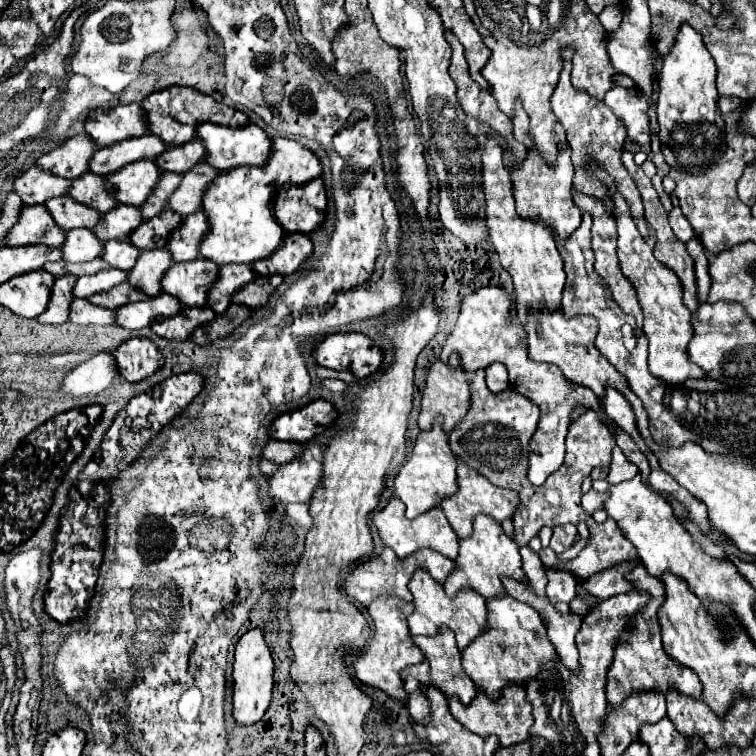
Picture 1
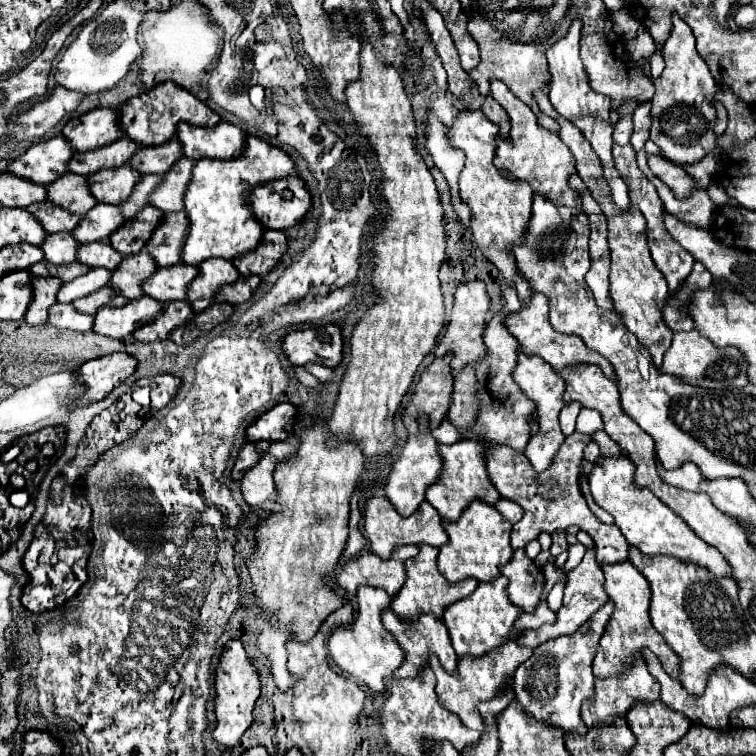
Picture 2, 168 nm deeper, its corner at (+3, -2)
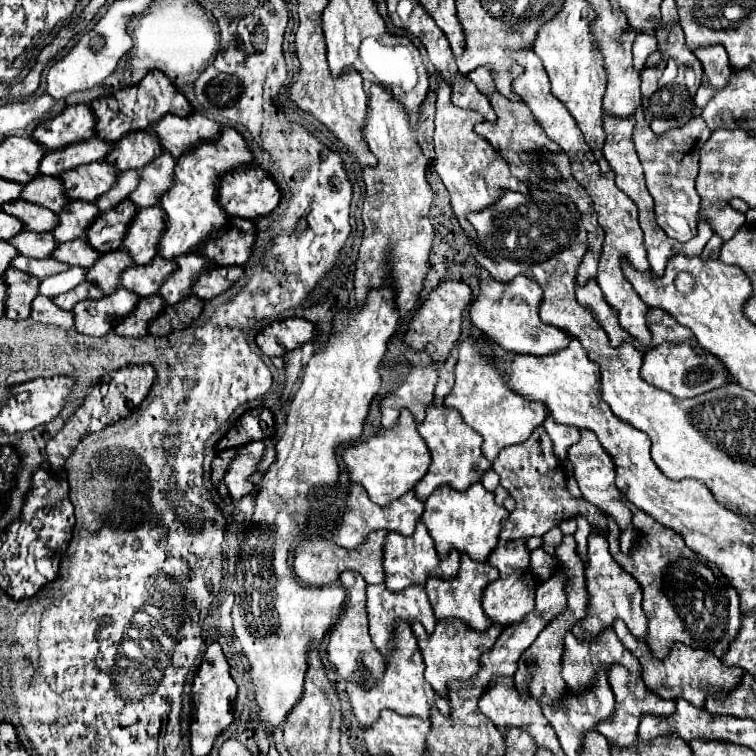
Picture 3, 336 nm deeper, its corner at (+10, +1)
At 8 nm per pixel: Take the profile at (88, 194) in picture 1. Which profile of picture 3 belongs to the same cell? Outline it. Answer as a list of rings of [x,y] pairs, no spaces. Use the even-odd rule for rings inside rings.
[[[38,174],[30,184],[24,186],[20,198],[44,206],[52,212],[60,212],[68,204],[66,192],[62,192],[62,180],[58,176]]]

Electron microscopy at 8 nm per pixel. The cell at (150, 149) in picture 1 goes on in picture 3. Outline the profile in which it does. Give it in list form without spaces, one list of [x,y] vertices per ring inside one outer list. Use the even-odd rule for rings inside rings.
[[[94,136],[90,140],[70,144],[62,150],[46,152],[46,156],[42,158],[42,164],[40,164],[40,172],[48,174],[48,176],[60,176],[62,172],[72,170],[76,166],[104,160],[106,152],[108,152],[108,142]]]

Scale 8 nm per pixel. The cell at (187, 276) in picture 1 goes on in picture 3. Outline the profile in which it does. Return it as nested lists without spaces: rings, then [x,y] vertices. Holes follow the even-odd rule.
[[[156,256],[146,266],[130,266],[120,282],[124,288],[136,292],[138,296],[152,296],[158,292],[160,284],[170,278],[170,274],[176,270],[174,260],[166,260],[162,256]]]

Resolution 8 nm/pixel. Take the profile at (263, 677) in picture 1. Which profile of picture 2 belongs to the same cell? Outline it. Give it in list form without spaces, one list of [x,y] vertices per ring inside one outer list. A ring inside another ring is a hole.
[[[229,641],[219,657],[215,667],[215,717],[217,725],[213,729],[213,739],[219,747],[233,747],[239,743],[241,735],[253,723],[253,707],[259,697],[259,675],[255,667],[251,667],[247,653],[241,641]]]

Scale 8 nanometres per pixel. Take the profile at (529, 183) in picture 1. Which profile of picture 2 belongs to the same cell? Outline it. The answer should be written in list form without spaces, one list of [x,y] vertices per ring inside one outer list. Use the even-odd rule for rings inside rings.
[[[491,79],[491,95],[495,97],[495,101],[501,103],[501,107],[507,111],[511,119],[511,131],[509,131],[511,141],[497,139],[497,159],[495,159],[497,167],[507,169],[519,181],[527,181],[535,193],[549,195],[549,199],[553,199],[553,203],[557,205],[581,207],[579,193],[571,189],[567,183],[569,175],[575,173],[575,159],[571,151],[561,143],[557,133],[541,127],[537,123],[537,115],[529,109],[529,105],[519,101],[505,83]]]

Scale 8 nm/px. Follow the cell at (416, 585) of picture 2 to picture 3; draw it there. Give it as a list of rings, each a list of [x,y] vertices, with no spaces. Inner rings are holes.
[[[418,522],[416,532],[412,536],[400,536],[396,532],[390,532],[386,536],[386,546],[384,546],[384,570],[386,570],[386,588],[390,592],[402,592],[402,588],[410,584],[426,584],[430,576],[440,576],[442,580],[452,580],[458,576],[460,568],[460,554],[456,550],[450,552],[446,560],[440,560],[434,550],[434,540],[430,538],[426,526]]]

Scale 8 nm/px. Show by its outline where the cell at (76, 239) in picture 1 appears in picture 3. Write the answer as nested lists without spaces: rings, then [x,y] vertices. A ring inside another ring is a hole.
[[[20,232],[10,240],[22,256],[28,258],[50,258],[58,240],[52,232]]]

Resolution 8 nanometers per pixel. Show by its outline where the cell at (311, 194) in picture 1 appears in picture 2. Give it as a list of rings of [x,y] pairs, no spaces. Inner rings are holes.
[[[297,175],[283,177],[255,187],[249,193],[247,203],[253,215],[257,217],[257,221],[263,223],[263,227],[277,229],[277,231],[279,229],[285,231],[297,225],[303,219],[303,215],[311,209],[311,197],[305,189],[303,179]],[[285,189],[293,193],[291,199],[283,195]]]

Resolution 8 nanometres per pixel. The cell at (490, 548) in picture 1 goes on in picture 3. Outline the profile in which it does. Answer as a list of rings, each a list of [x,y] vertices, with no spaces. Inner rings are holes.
[[[472,484],[466,492],[454,492],[448,486],[440,486],[438,492],[434,492],[434,496],[426,500],[422,522],[436,542],[440,560],[446,560],[450,548],[456,548],[460,554],[468,554],[476,562],[486,562],[490,552],[498,544],[498,536],[506,516],[510,516],[508,510],[500,508],[494,502],[494,494],[486,492],[482,484]]]

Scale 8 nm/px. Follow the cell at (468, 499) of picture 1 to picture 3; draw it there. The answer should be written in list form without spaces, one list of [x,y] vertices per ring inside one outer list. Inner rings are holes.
[[[434,404],[428,410],[426,420],[422,424],[418,424],[418,432],[426,440],[428,450],[432,454],[432,464],[430,464],[426,476],[414,488],[414,492],[420,500],[426,500],[438,486],[450,486],[450,488],[462,492],[462,490],[470,488],[472,484],[480,482],[484,472],[492,468],[492,462],[486,460],[486,456],[482,454],[482,436],[478,436],[474,430],[470,430],[462,422],[458,412],[452,412],[444,406]]]

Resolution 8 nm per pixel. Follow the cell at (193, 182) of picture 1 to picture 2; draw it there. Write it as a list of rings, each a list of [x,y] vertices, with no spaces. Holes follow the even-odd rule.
[[[181,157],[165,175],[163,181],[157,185],[157,189],[151,193],[149,203],[157,207],[163,213],[169,211],[183,211],[183,195],[187,191],[187,185],[191,181],[195,161]]]

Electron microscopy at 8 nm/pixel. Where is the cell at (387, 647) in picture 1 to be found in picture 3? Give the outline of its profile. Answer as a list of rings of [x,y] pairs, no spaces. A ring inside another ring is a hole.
[[[342,572],[340,584],[346,588],[346,602],[338,616],[338,622],[330,630],[328,642],[328,660],[336,666],[336,672],[348,682],[366,684],[370,678],[380,680],[384,676],[386,664],[376,650],[370,634],[368,634],[368,618],[366,618],[366,580],[358,576],[358,572]]]

